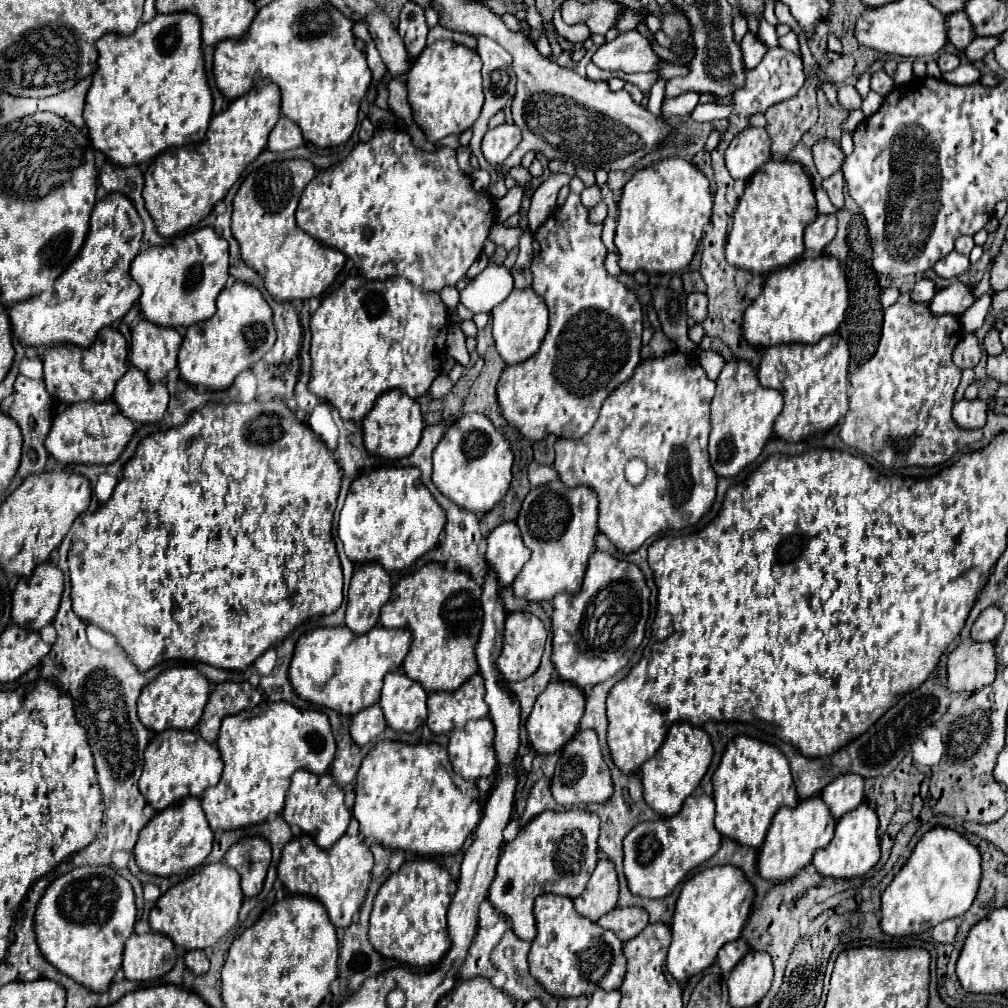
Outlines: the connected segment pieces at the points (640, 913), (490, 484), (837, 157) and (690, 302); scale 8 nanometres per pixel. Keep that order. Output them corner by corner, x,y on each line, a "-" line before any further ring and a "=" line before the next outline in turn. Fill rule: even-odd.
616,907
596,923
602,929
614,931
620,941
628,941
648,925
648,913
642,907
=
482,413
462,415
450,425
434,451
432,481
442,495
476,515
496,507
512,481
512,449
492,421
=
822,139
812,147
812,155
814,155
814,163
816,169
820,173
820,177
830,177
832,173
842,169
842,161
844,161
844,153
842,149
832,143
830,139
=
688,293
686,297
686,307
688,307
688,315
692,319
696,319
696,323
702,323
706,317
708,317
708,297
706,293

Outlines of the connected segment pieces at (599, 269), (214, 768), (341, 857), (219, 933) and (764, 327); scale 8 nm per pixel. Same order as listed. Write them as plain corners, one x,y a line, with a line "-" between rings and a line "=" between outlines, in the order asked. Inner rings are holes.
570,193
564,207
558,207
554,215
550,215
548,221
534,233
532,289
550,309
550,329
538,353
522,363
508,365
496,385
502,417
532,443
542,441
548,435
568,439
580,439
586,435
598,419
604,399
618,385
626,383
640,363
642,305
630,289
608,275
604,267
606,247
600,233
602,225
592,225
588,221
588,209
580,203
580,195
576,193
=
166,729
154,735
144,753
144,771
140,777
140,793
156,809
162,811
186,797
202,797
208,787
214,787
222,777
222,757
218,749
204,741
196,731
=
300,835
284,847
278,863
278,879
284,883
288,893
318,899
326,907
334,927
348,927
366,897
372,865
374,857
358,835
342,835
332,849
320,849
312,837
=
224,861
204,865
188,879
170,887
150,911
150,927
174,941
184,951
210,949
216,945
238,921
244,895
240,893
240,875
=
820,255
816,259
798,259
792,265
768,275
762,293
750,303
742,317
742,333
750,345
790,345
790,343
816,343
820,337
834,333
848,309
848,287
840,263
834,257

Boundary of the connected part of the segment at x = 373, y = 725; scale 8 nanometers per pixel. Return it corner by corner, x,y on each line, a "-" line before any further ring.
376,703
352,717
350,735
358,745
366,745
366,743
374,741
384,729
386,729
386,721
384,721
380,705

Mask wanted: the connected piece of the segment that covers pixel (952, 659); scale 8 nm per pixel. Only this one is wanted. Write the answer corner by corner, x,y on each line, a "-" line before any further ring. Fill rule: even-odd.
966,637
948,657
950,691
980,691
996,677
996,643

